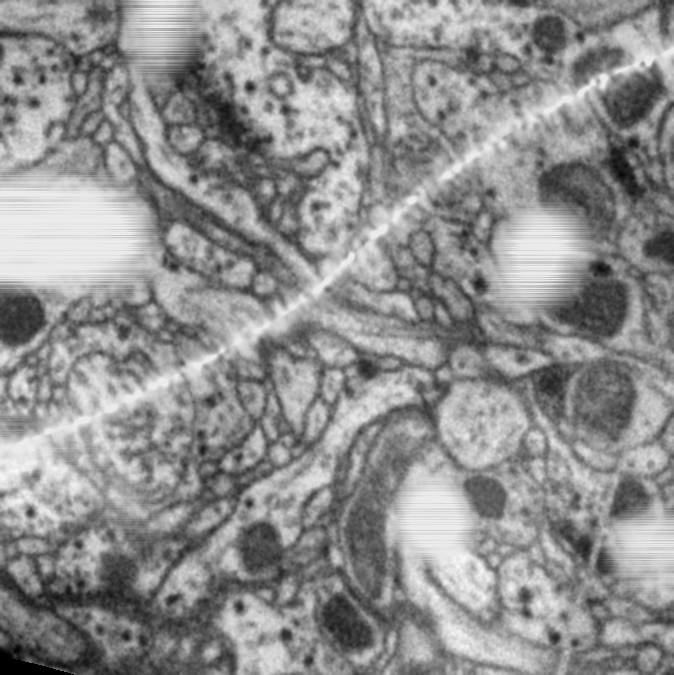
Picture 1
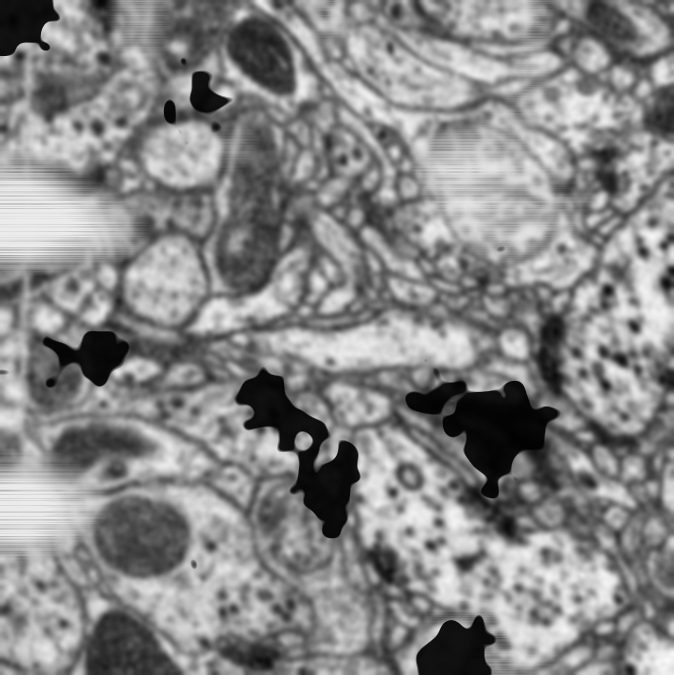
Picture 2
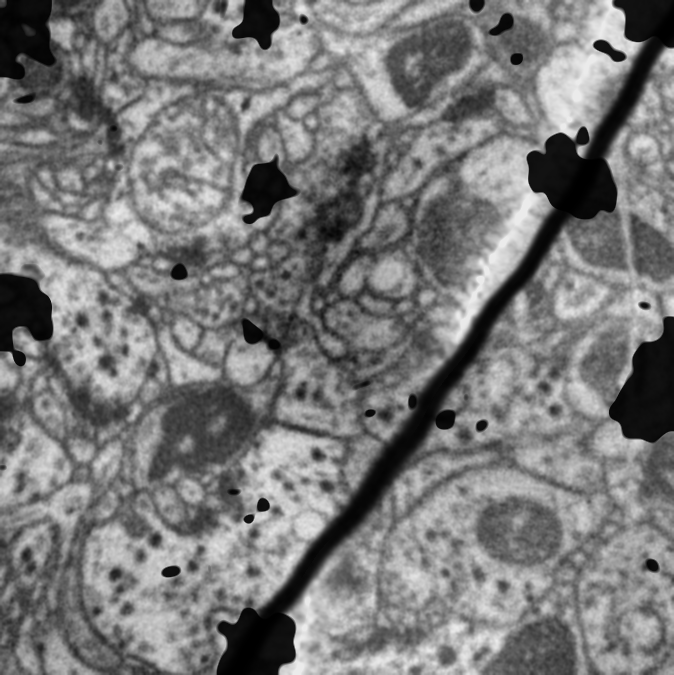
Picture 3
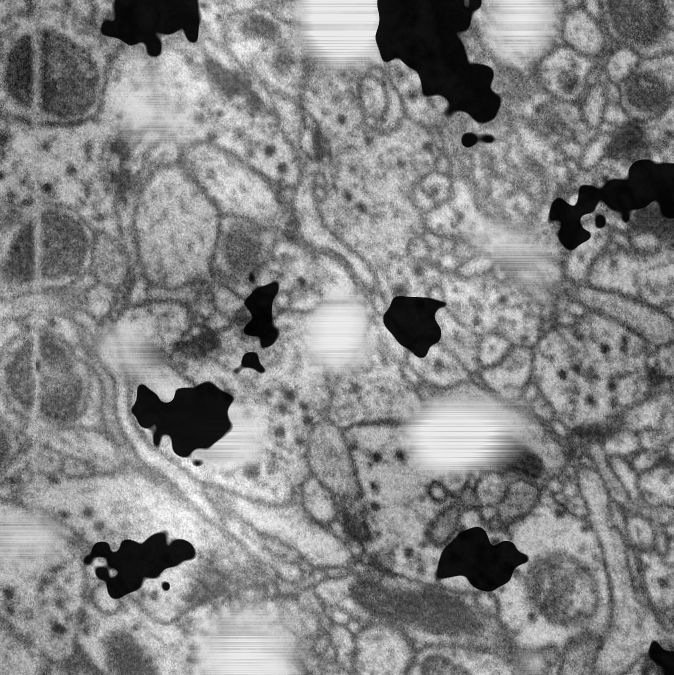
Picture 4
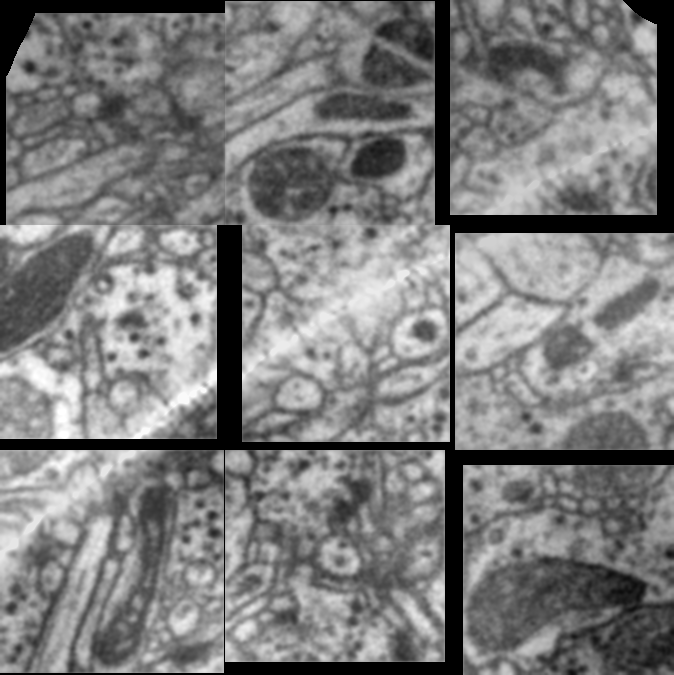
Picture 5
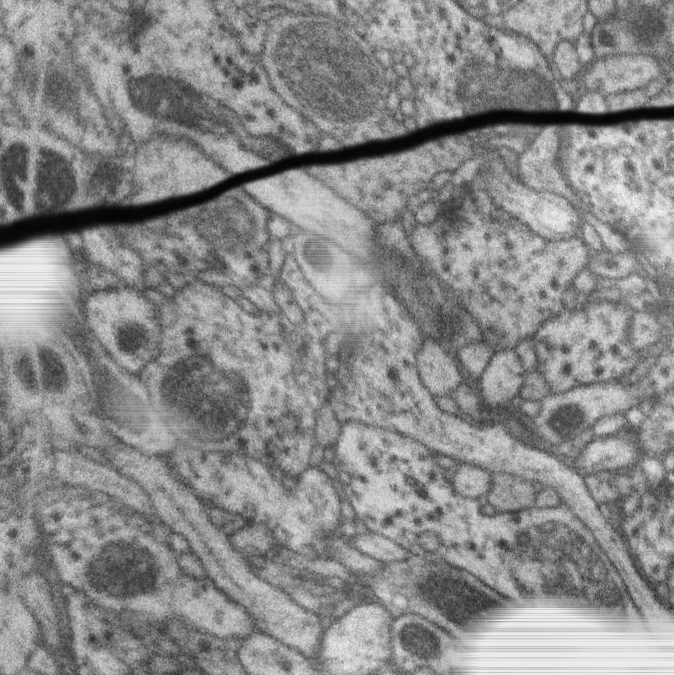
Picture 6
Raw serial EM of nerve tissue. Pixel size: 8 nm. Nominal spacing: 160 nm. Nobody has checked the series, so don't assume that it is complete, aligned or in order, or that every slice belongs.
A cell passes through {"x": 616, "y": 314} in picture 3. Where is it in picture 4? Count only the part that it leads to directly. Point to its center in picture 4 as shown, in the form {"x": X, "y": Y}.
{"x": 0, "y": 334}

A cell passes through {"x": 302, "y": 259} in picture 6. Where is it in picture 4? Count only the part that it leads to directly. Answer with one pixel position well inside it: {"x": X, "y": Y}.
{"x": 338, "y": 286}

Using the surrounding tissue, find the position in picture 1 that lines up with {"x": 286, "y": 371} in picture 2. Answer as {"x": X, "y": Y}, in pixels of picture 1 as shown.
{"x": 408, "y": 316}

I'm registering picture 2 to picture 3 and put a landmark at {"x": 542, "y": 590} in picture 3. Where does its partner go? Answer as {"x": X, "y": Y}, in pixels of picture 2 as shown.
{"x": 117, "y": 592}

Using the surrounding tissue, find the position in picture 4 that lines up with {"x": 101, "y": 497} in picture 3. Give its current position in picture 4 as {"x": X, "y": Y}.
{"x": 596, "y": 506}

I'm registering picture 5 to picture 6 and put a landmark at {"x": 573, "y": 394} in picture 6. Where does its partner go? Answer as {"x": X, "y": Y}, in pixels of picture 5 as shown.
{"x": 175, "y": 507}

